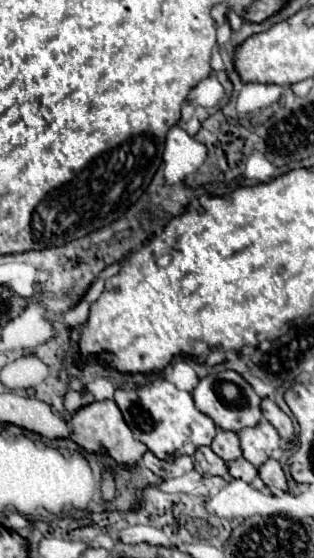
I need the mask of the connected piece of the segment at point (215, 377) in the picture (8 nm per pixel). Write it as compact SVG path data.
M223 370L219 374L209 374L199 380L193 392L195 408L209 416L221 430L239 432L243 428L253 428L261 420L261 398L251 388L251 384L235 370Z

